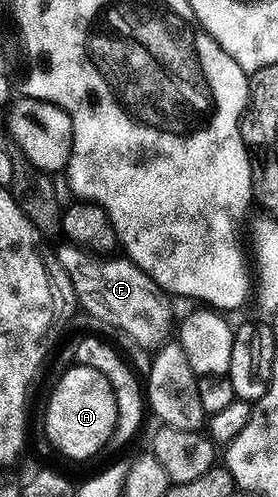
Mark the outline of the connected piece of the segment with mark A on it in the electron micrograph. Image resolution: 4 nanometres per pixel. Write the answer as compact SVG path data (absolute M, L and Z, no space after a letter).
M71 365L61 374L46 399L46 440L66 459L90 459L107 450L116 429L116 393L100 369Z

